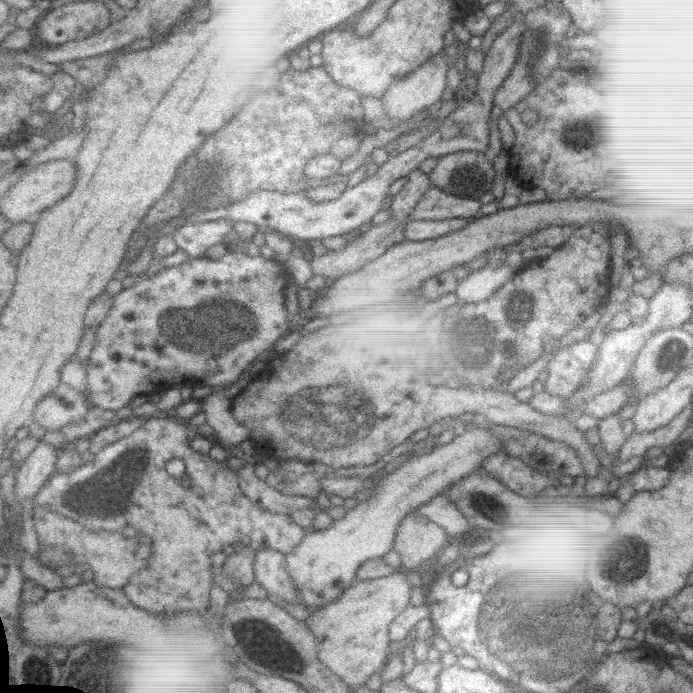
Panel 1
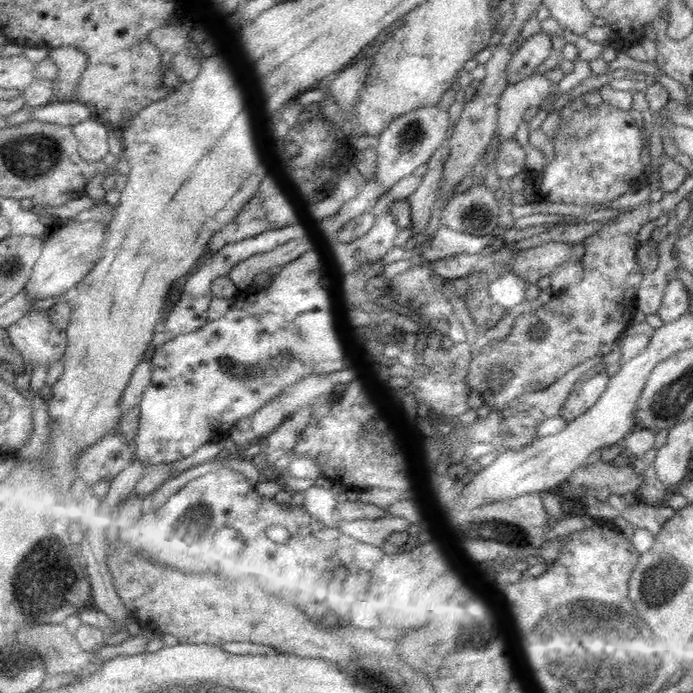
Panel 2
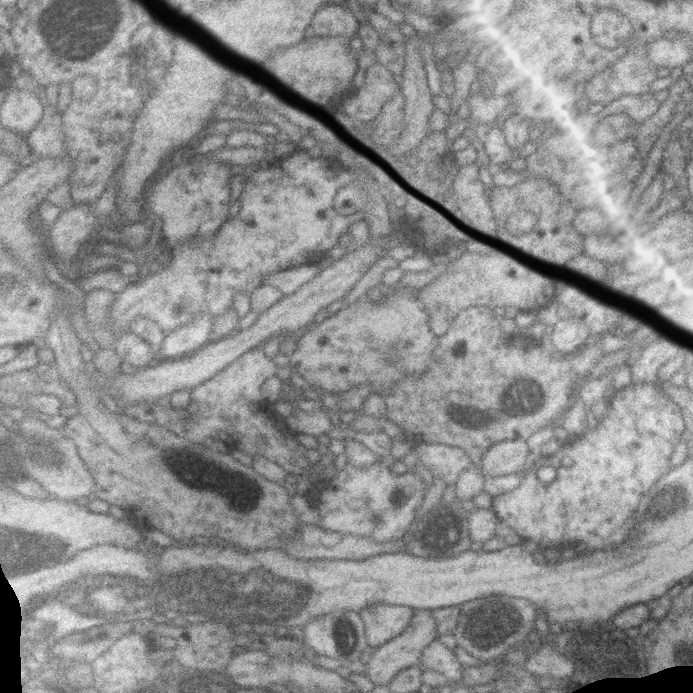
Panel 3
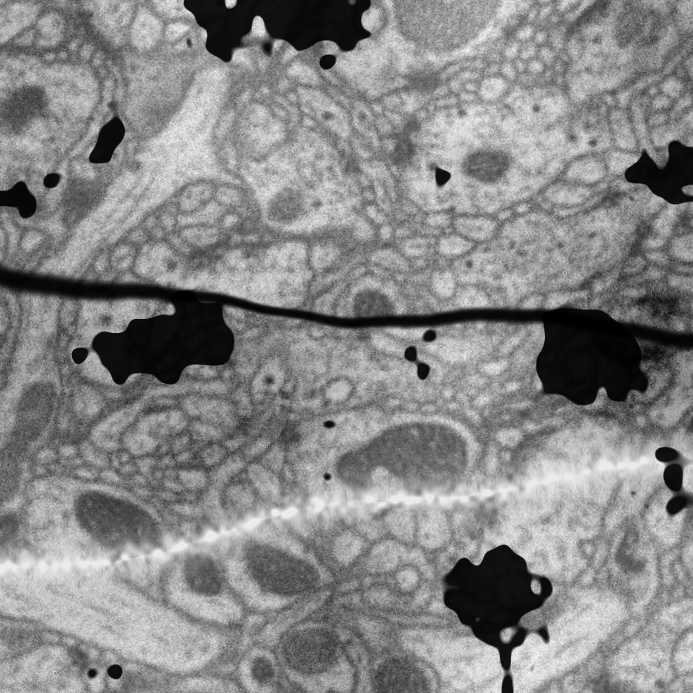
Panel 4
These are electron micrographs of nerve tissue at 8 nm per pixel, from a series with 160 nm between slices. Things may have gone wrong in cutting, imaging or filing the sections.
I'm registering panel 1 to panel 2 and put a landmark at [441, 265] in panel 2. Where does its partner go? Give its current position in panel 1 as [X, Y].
[436, 226]

